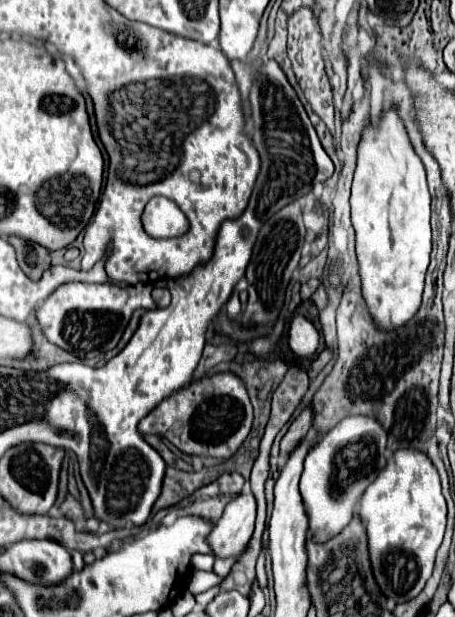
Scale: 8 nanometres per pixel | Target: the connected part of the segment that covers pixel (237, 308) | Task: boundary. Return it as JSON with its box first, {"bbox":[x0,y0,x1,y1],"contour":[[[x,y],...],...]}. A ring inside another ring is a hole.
{"bbox":[225,289,241,320],"contour":[[[234,289],[225,307],[228,317],[232,320],[235,319],[238,316],[237,314],[241,312],[241,302],[239,299],[239,291],[237,289]]]}

